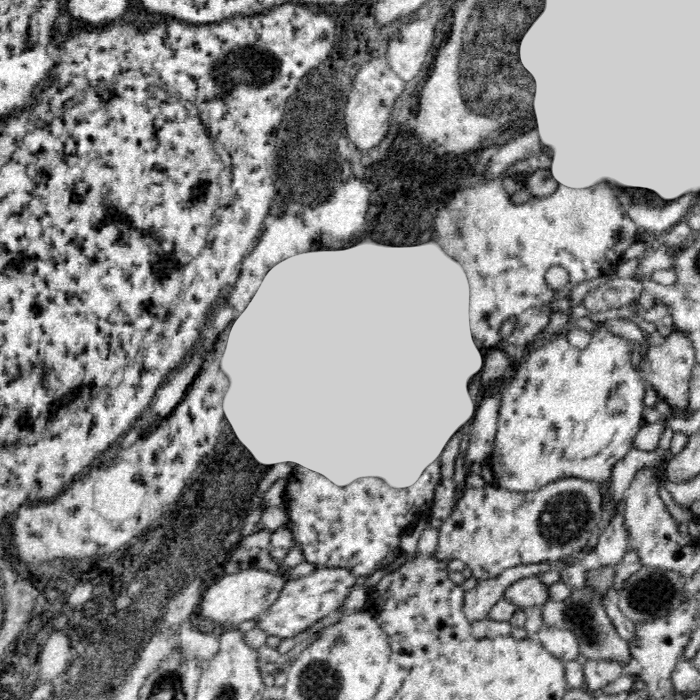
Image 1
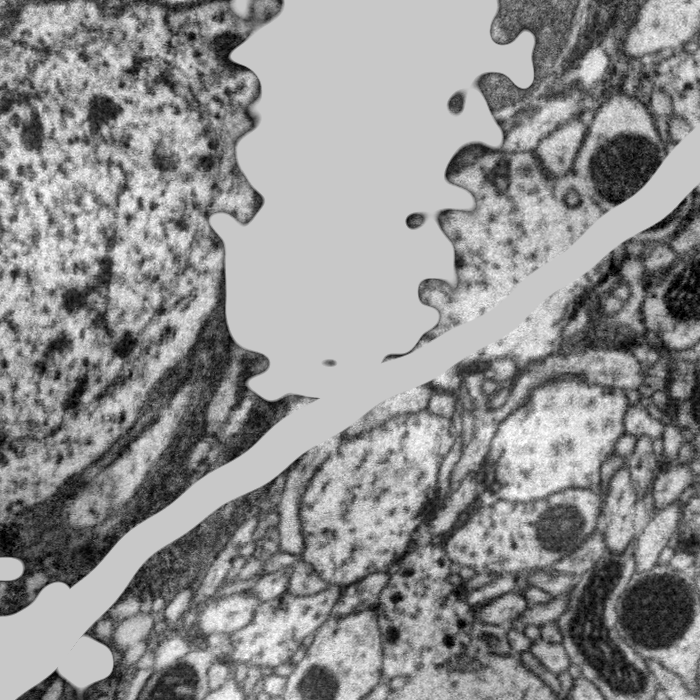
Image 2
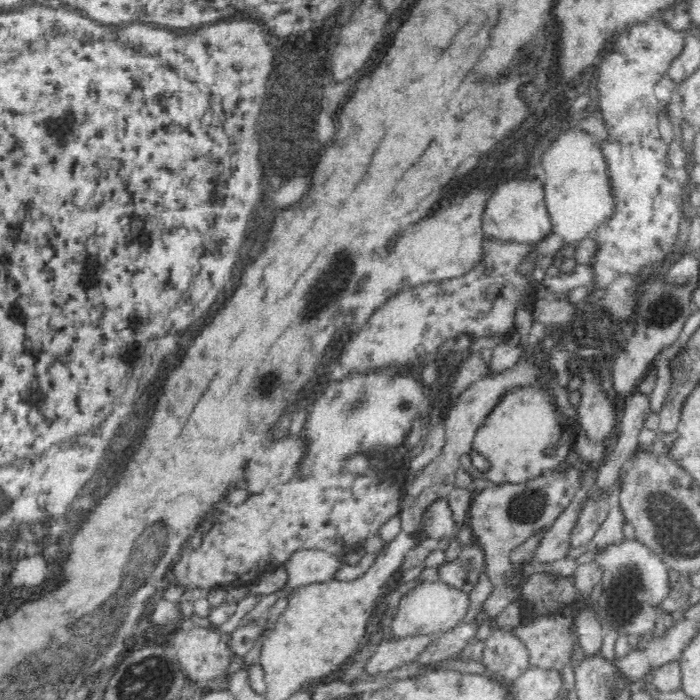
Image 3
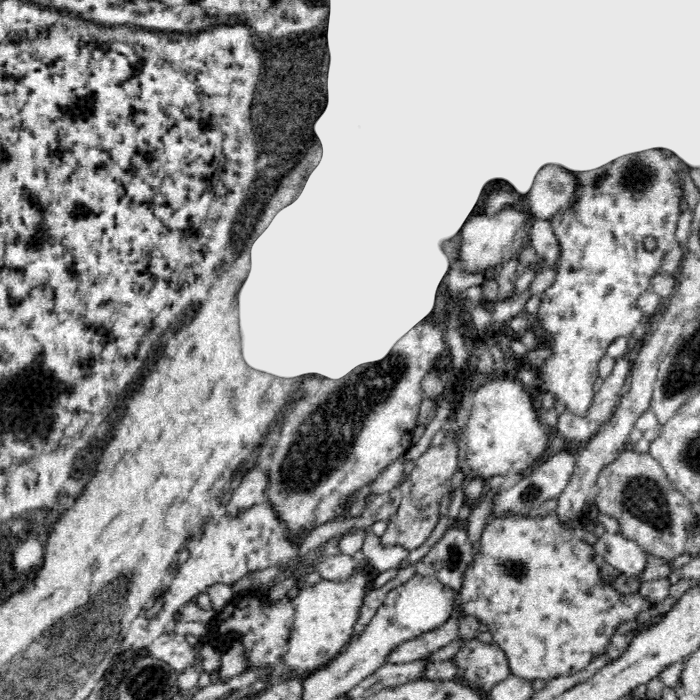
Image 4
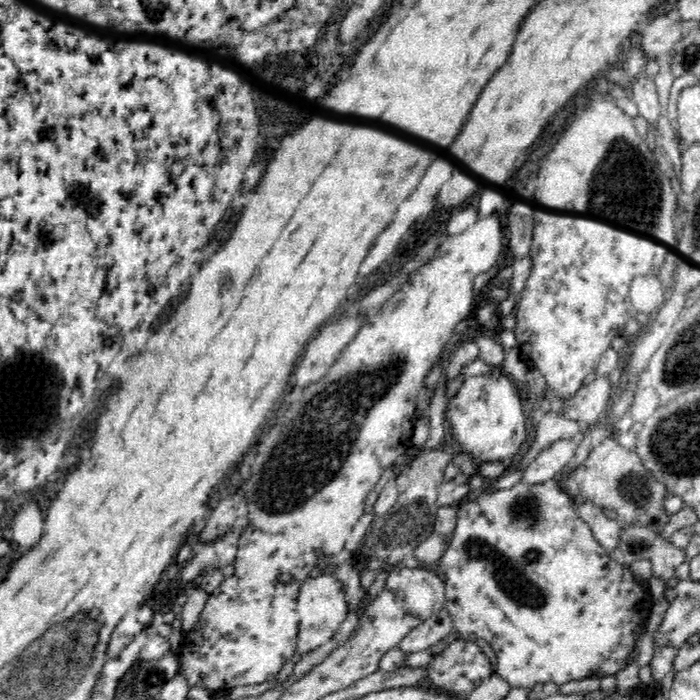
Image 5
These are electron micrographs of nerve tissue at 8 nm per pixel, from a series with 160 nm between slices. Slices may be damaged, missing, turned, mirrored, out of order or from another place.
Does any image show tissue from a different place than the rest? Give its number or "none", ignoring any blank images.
none

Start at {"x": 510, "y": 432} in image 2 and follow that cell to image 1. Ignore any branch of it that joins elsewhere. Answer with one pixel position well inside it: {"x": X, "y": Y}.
{"x": 570, "y": 411}

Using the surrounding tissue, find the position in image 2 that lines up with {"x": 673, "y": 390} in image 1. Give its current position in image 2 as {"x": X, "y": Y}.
{"x": 678, "y": 396}

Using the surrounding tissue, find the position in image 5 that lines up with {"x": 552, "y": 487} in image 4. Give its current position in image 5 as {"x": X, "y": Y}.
{"x": 555, "y": 480}

